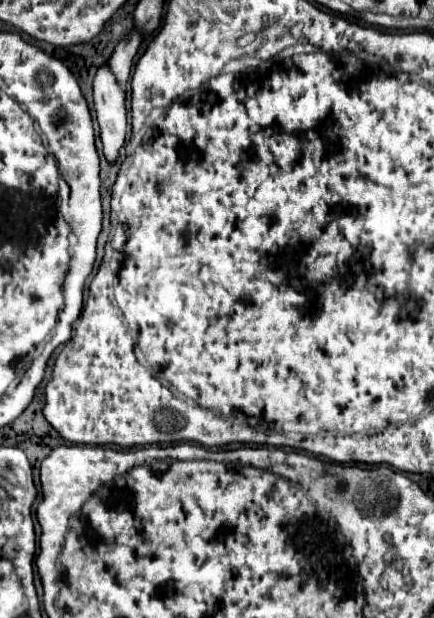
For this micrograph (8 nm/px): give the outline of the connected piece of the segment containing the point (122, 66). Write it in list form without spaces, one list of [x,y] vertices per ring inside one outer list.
[[[132,31],[126,39],[122,39],[122,41],[116,45],[116,49],[114,49],[114,53],[112,53],[110,61],[108,61],[112,73],[116,75],[116,81],[118,81],[120,85],[126,85],[126,81],[130,79],[132,61],[134,61],[134,55],[136,55],[140,43],[142,43],[142,37]]]

